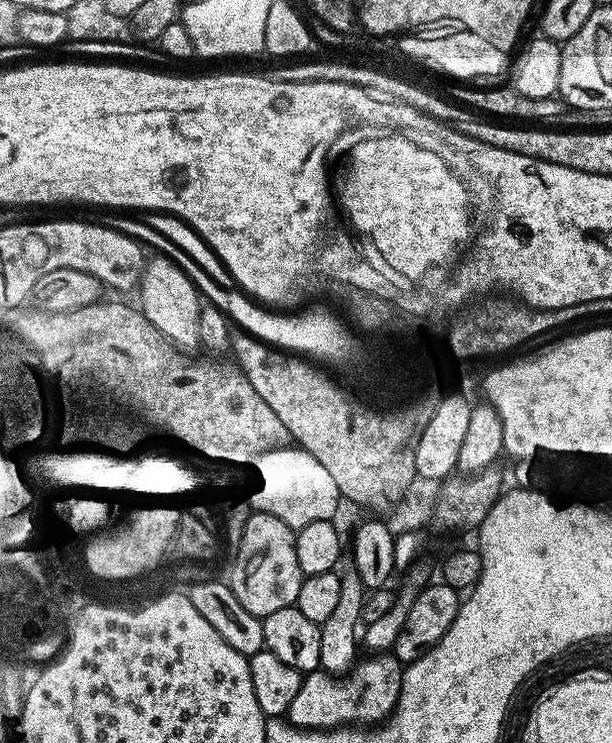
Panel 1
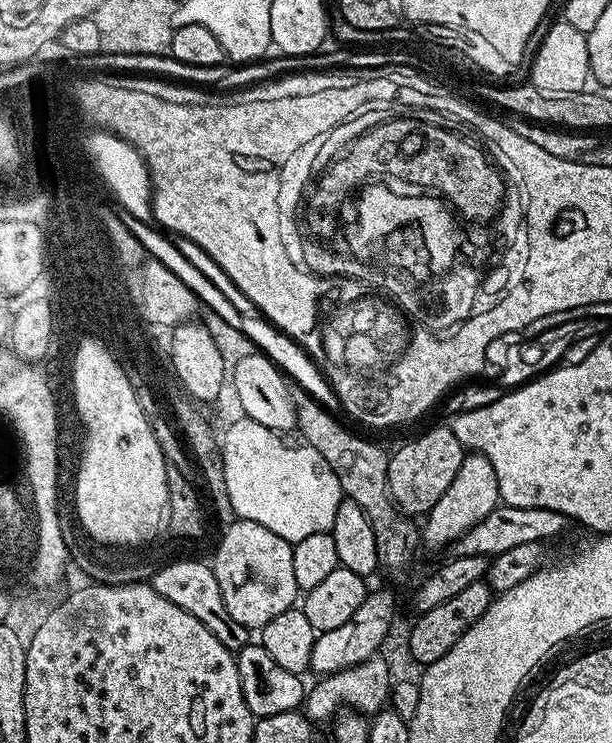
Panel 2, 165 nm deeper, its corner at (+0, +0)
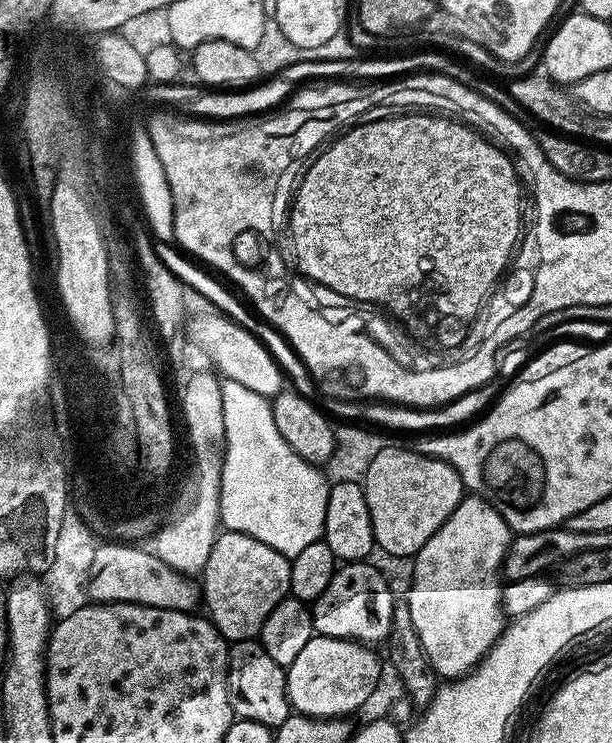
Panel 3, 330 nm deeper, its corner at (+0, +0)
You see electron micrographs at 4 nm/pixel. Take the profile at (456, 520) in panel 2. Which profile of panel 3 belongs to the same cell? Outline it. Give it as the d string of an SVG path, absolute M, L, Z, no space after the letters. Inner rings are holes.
M468 494L458 502L454 514L442 522L434 538L430 538L430 542L426 542L426 546L416 553L416 565L412 568L412 585L408 588L406 603L414 630L418 630L418 638L422 638L422 650L426 650L428 664L434 666L437 677L449 681L467 676L504 632L506 613L501 572L513 539L512 529L494 506L480 496Z

